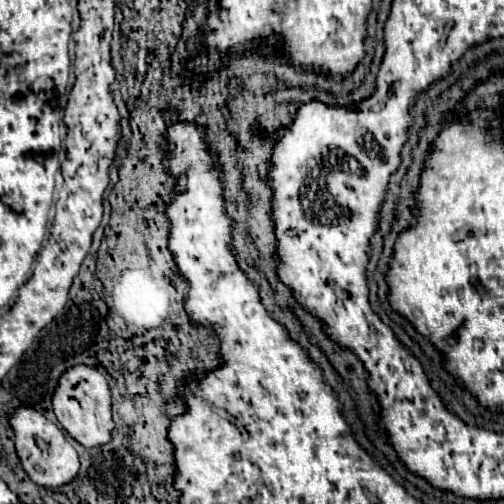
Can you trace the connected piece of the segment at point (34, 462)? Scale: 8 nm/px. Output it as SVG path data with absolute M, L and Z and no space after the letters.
M17 407L9 417L9 425L15 433L15 451L19 463L33 483L43 487L59 487L69 483L77 475L79 471L77 451L67 441L63 431L55 423L51 423L43 413L35 411L33 407Z

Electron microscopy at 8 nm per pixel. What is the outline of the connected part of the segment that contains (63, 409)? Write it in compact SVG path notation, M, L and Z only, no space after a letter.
M75 365L67 369L57 383L57 389L51 397L53 411L57 421L63 425L63 429L77 439L85 447L95 447L111 441L111 391L105 381L105 377L95 369L87 365Z

